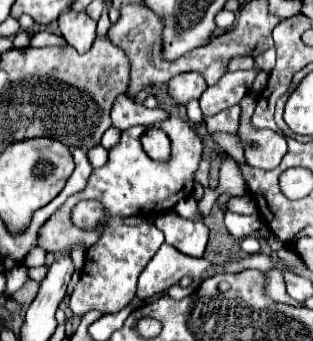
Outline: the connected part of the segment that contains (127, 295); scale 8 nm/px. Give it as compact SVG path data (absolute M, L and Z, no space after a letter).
M91 200L79 202L75 206L71 218L79 228L81 226L95 226L99 220L105 220L105 226L103 226L99 242L87 250L81 280L75 286L75 292L71 294L69 308L77 316L83 316L89 310L101 310L103 314L119 312L121 308L125 308L133 300L139 274L143 272L147 262L153 258L153 254L163 244L161 230L157 230L157 226L151 220L139 218L139 216L105 218L101 204L91 202Z

